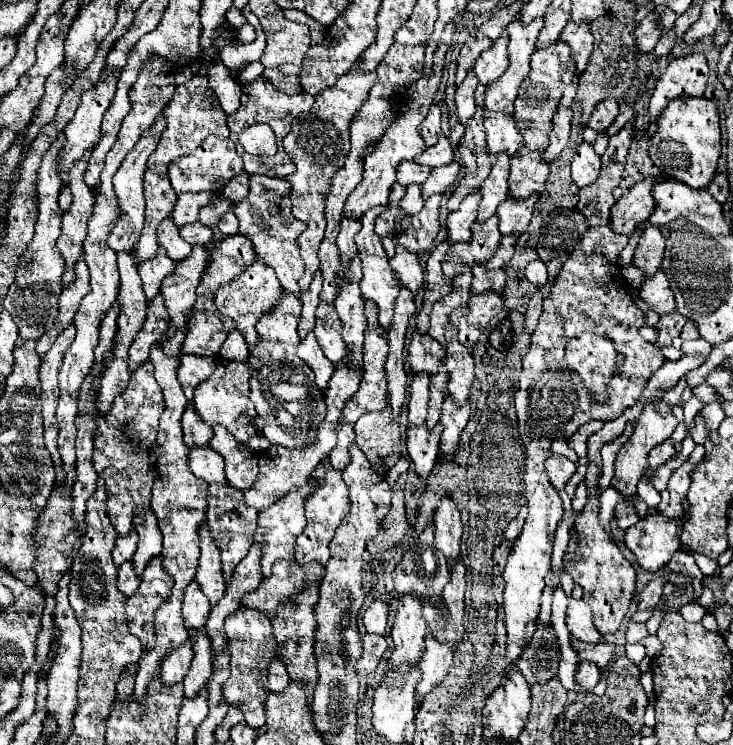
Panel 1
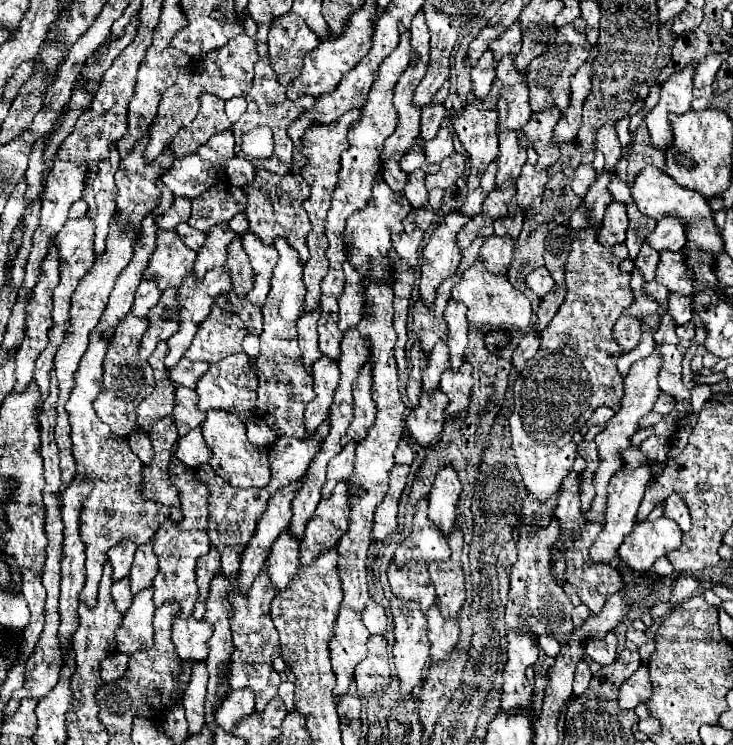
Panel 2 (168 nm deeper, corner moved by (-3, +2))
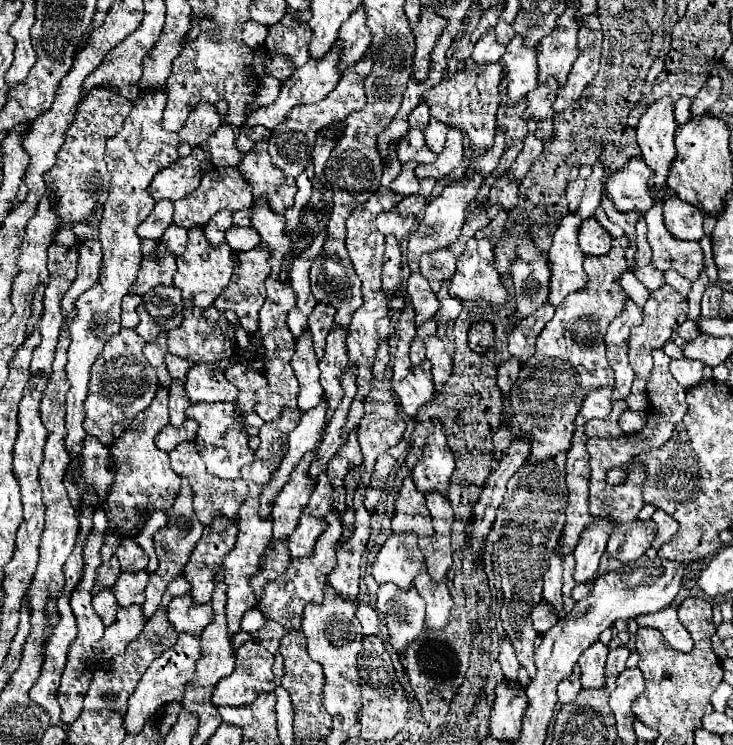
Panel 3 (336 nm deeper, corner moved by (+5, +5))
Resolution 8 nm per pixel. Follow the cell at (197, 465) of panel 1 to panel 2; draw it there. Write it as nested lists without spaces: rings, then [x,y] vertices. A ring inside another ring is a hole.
[[[201,428],[191,430],[187,436],[179,436],[177,438],[177,448],[173,452],[173,456],[177,460],[181,460],[187,466],[201,466],[207,464],[207,460],[211,458],[211,450],[207,448],[207,444],[203,442],[203,434]]]

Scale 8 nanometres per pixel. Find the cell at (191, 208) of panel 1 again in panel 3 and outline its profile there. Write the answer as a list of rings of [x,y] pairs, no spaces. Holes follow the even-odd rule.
[[[159,201],[153,213],[137,227],[141,239],[161,239],[165,229],[173,223],[173,201]]]

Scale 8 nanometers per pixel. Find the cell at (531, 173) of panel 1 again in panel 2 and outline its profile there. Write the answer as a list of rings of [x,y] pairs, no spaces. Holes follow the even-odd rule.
[[[559,108],[533,112],[529,124],[523,126],[523,132],[519,132],[519,142],[525,148],[533,146],[535,152],[539,154],[537,168],[549,168],[559,156],[559,146],[555,146],[553,142],[553,128],[559,122],[559,116],[561,116]]]

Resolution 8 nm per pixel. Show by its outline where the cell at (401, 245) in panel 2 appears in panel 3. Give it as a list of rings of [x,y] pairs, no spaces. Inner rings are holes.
[[[383,211],[377,215],[377,229],[383,235],[393,235],[397,241],[403,241],[413,231],[413,219],[401,217],[397,211]]]

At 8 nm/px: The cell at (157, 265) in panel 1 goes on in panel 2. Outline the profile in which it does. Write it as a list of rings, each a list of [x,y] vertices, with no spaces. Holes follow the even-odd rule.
[[[143,280],[135,292],[135,304],[131,308],[131,314],[135,314],[137,318],[145,318],[149,308],[157,304],[161,290],[155,286],[153,280]]]

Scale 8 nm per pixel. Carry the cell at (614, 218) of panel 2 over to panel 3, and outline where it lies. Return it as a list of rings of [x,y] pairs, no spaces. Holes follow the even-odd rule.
[[[589,217],[583,221],[583,227],[579,229],[579,247],[587,255],[603,255],[611,247],[611,235],[599,225],[595,217]]]

